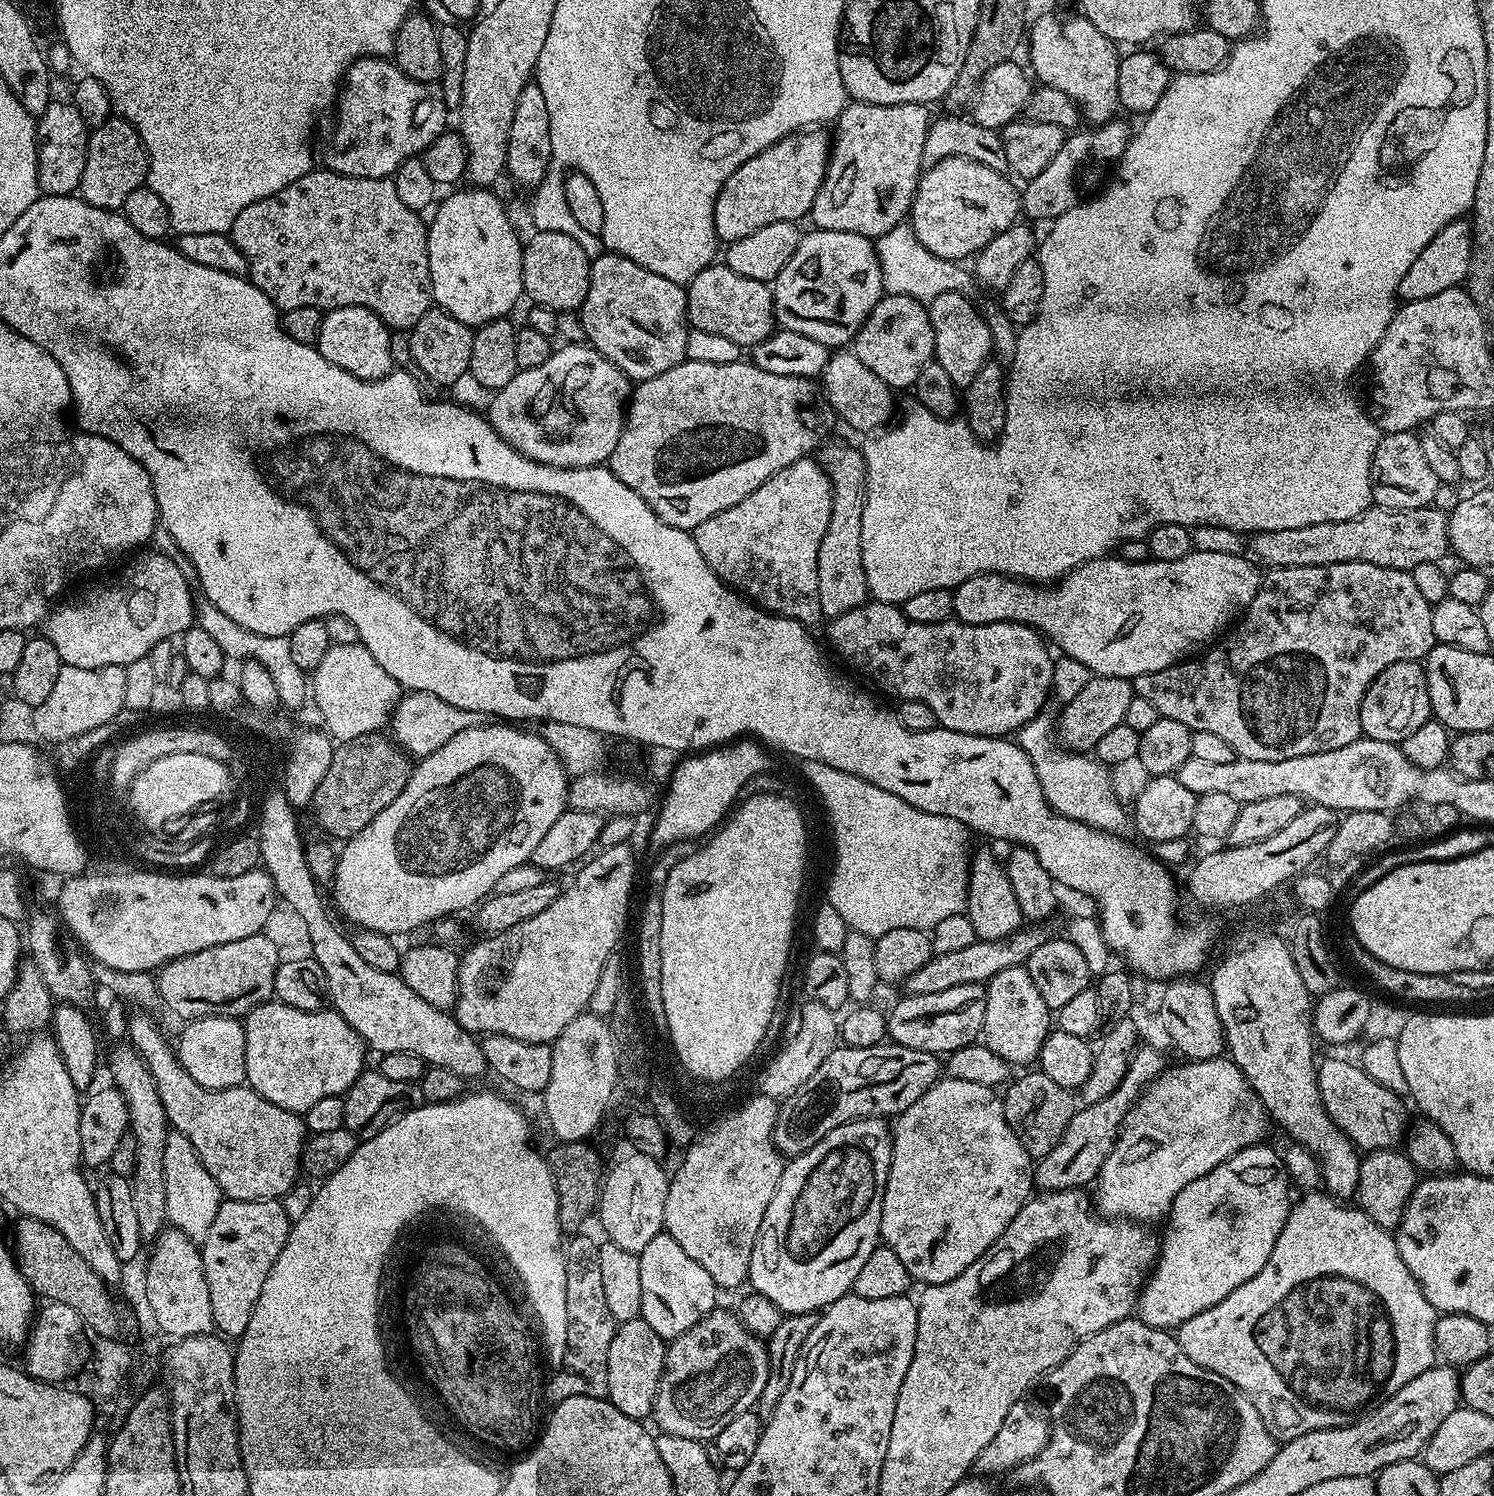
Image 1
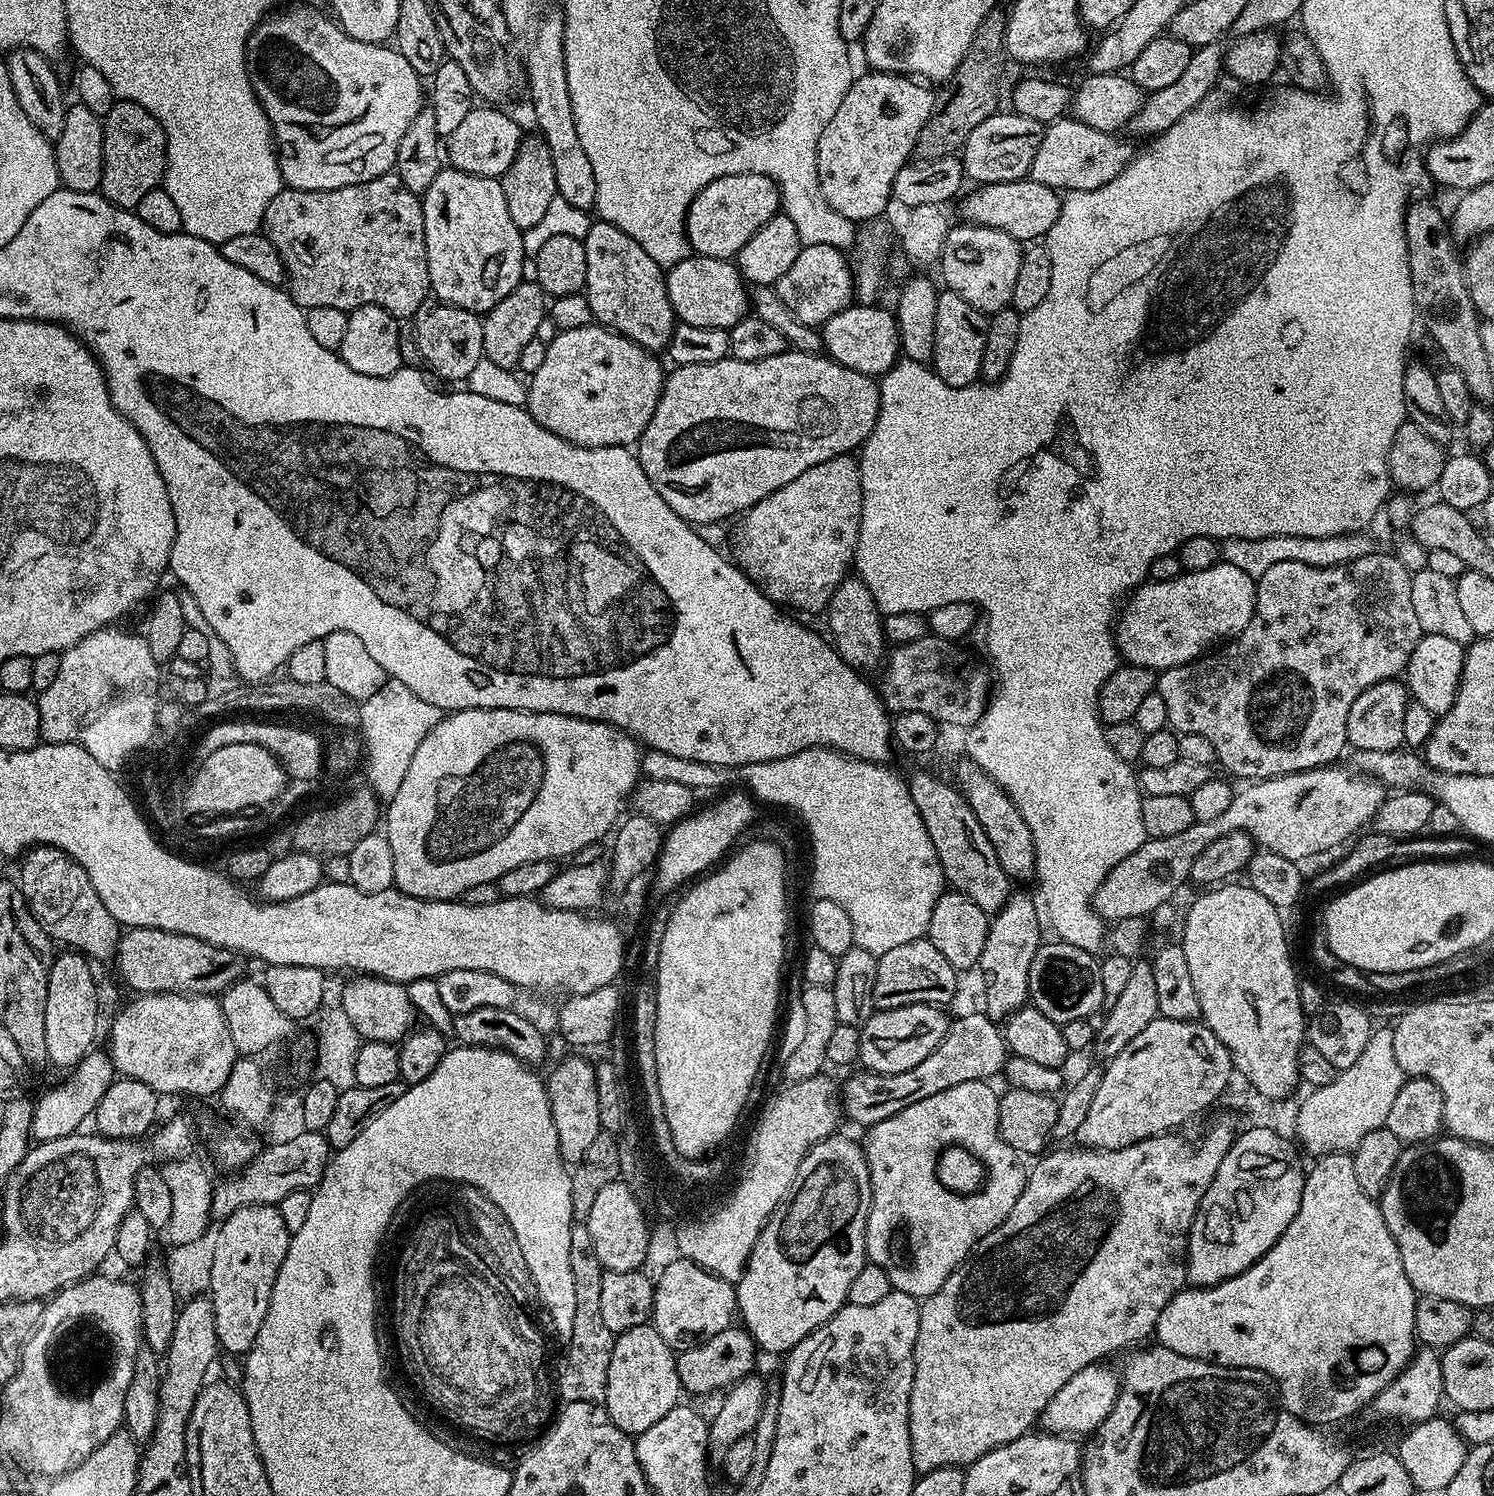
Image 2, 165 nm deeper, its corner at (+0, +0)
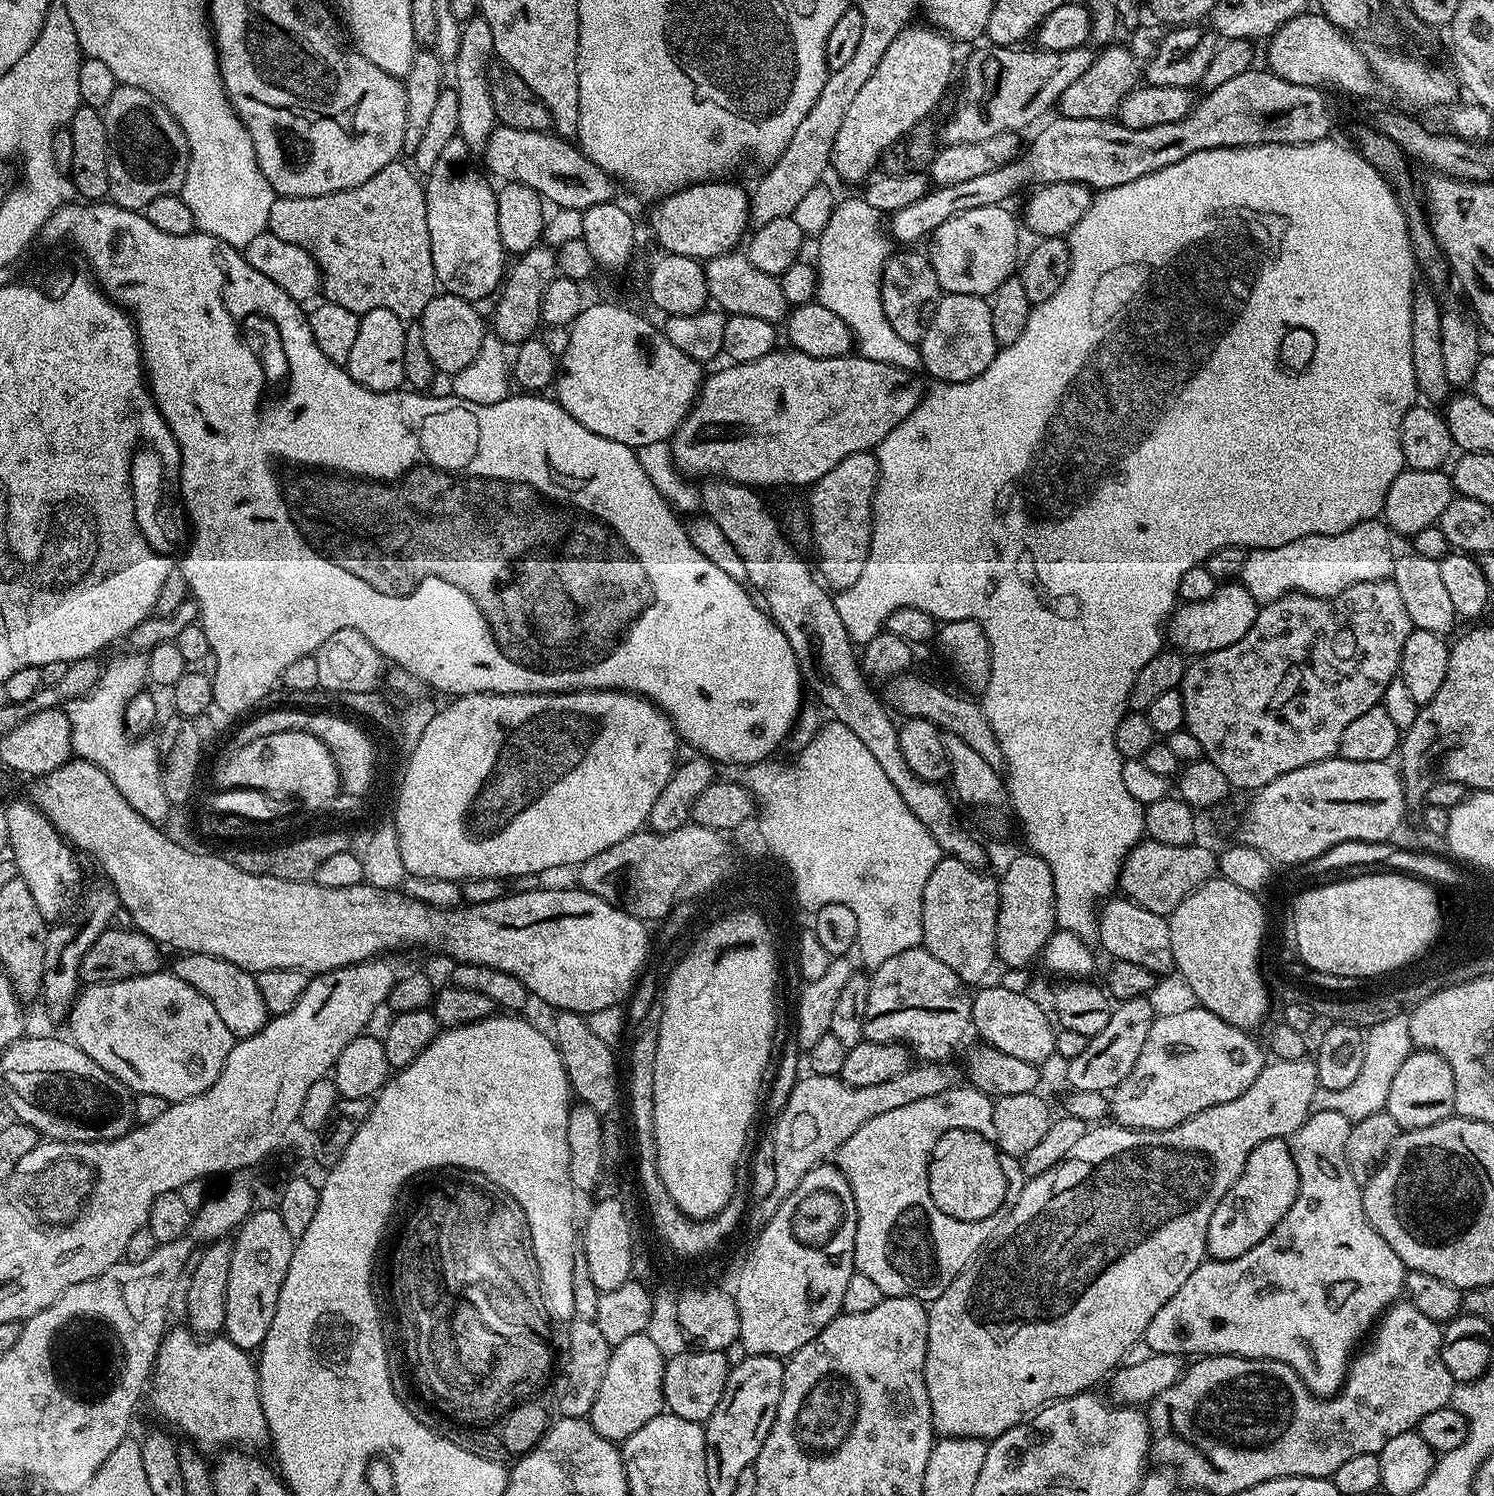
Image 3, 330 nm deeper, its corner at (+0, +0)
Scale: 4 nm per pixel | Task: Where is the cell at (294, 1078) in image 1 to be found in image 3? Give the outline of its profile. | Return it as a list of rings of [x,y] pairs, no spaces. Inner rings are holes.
[[[190,952],[179,957],[174,975],[182,978],[194,990],[198,990],[214,1006],[218,1018],[230,1030],[233,1037],[243,1038],[258,1034],[270,1019],[270,1013],[266,1010],[266,1002],[262,1002],[262,994],[258,990],[258,982],[255,975],[248,969],[238,966],[234,962],[226,962],[217,956]]]

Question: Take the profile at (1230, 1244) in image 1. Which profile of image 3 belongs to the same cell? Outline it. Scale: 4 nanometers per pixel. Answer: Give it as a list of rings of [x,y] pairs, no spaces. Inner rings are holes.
[[[1287,1139],[1262,1142],[1246,1158],[1246,1166],[1234,1182],[1234,1186],[1218,1202],[1214,1214],[1210,1214],[1210,1226],[1206,1230],[1207,1255],[1213,1260],[1233,1260],[1246,1250],[1254,1250],[1262,1238],[1266,1238],[1282,1222],[1286,1210],[1294,1206],[1298,1194],[1298,1166],[1292,1157]]]

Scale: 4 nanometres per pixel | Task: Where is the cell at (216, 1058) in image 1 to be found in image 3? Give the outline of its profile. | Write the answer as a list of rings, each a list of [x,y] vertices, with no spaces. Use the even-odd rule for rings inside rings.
[[[167,970],[87,985],[72,1003],[66,1017],[67,1024],[67,1035],[72,1043],[94,1058],[94,1062],[98,1062],[98,1066],[102,1066],[102,1070],[110,1073],[118,1083],[133,1093],[158,1094],[158,1098],[169,1102],[189,1100],[214,1086],[234,1043],[232,1032],[226,1030],[222,1018],[218,1018],[214,1006],[206,1002],[203,994]]]

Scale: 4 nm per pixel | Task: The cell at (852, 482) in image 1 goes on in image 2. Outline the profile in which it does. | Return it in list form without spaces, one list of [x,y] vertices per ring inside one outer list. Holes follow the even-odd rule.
[[[845,578],[834,590],[826,609],[830,643],[847,664],[857,670],[881,667],[886,656],[884,622],[870,590],[858,578]]]

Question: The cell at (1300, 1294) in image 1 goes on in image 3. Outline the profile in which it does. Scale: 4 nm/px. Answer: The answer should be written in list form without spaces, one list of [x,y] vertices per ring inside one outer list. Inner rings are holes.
[[[1316,1110],[1309,1115],[1298,1131],[1292,1133],[1290,1147],[1294,1162],[1298,1166],[1298,1178],[1300,1179],[1298,1194],[1300,1197],[1296,1199],[1294,1206],[1290,1206],[1290,1210],[1286,1210],[1282,1222],[1278,1226],[1274,1226],[1274,1230],[1266,1238],[1262,1238],[1262,1242],[1258,1242],[1258,1246],[1254,1246],[1254,1250],[1246,1250],[1246,1254],[1233,1260],[1205,1259],[1204,1263],[1198,1266],[1198,1270],[1194,1270],[1194,1274],[1190,1274],[1190,1278],[1186,1278],[1186,1282],[1182,1282],[1182,1290],[1178,1290],[1178,1294],[1174,1294],[1174,1298],[1170,1298],[1170,1302],[1166,1302],[1166,1306],[1162,1306],[1162,1310],[1158,1310],[1158,1314],[1154,1314],[1150,1326],[1144,1332],[1143,1343],[1149,1344],[1152,1347],[1149,1349],[1153,1353],[1161,1352],[1181,1358],[1244,1356],[1248,1360],[1277,1360],[1290,1366],[1290,1370],[1294,1370],[1298,1374],[1300,1381],[1315,1396],[1331,1398],[1339,1393],[1348,1376],[1350,1361],[1353,1359],[1358,1345],[1373,1331],[1374,1325],[1380,1317],[1401,1299],[1406,1275],[1404,1263],[1398,1258],[1398,1254],[1394,1254],[1394,1250],[1390,1250],[1390,1246],[1386,1246],[1386,1238],[1382,1238],[1382,1234],[1378,1234],[1378,1230],[1374,1230],[1374,1226],[1370,1226],[1364,1213],[1362,1185],[1354,1182],[1354,1174],[1350,1174],[1350,1166],[1346,1162],[1346,1138],[1349,1127],[1350,1122],[1342,1114],[1338,1114],[1334,1110]]]

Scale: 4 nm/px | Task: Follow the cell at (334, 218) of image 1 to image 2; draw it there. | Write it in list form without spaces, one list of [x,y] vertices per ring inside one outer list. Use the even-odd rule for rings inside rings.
[[[395,171],[370,182],[325,192],[285,186],[266,206],[262,231],[282,258],[286,291],[300,308],[334,306],[334,310],[350,313],[358,306],[382,306],[394,317],[411,318],[418,306],[429,299],[424,205],[417,193],[402,186]]]

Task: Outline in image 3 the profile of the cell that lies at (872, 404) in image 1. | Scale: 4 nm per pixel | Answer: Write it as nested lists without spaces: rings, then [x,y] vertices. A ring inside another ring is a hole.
[[[733,250],[725,255],[715,256],[705,263],[708,295],[711,301],[725,313],[737,316],[749,315],[772,323],[781,323],[790,310],[777,277],[758,270],[745,253]]]

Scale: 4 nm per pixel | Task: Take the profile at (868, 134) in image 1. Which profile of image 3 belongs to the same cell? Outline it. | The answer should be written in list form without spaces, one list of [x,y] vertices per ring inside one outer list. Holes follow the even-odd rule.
[[[915,24],[902,29],[898,38],[890,42],[886,54],[882,54],[882,62],[874,66],[874,74],[866,78],[866,86],[858,90],[854,102],[850,102],[846,110],[846,118],[842,118],[842,126],[838,126],[838,134],[834,138],[832,147],[830,168],[848,184],[856,184],[859,180],[867,181],[877,171],[888,147],[898,138],[906,136],[915,124],[924,124],[927,121],[927,116],[939,106],[940,99],[943,98],[944,91],[952,80],[953,41],[935,27],[923,28],[922,25]]]

